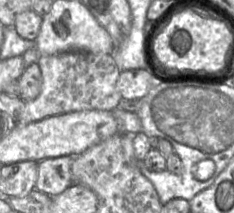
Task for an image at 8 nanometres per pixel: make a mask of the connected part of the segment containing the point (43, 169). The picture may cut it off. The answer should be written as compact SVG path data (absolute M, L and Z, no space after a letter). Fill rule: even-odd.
M62 156L38 162L35 189L54 197L69 188L73 184L72 161L72 156Z

